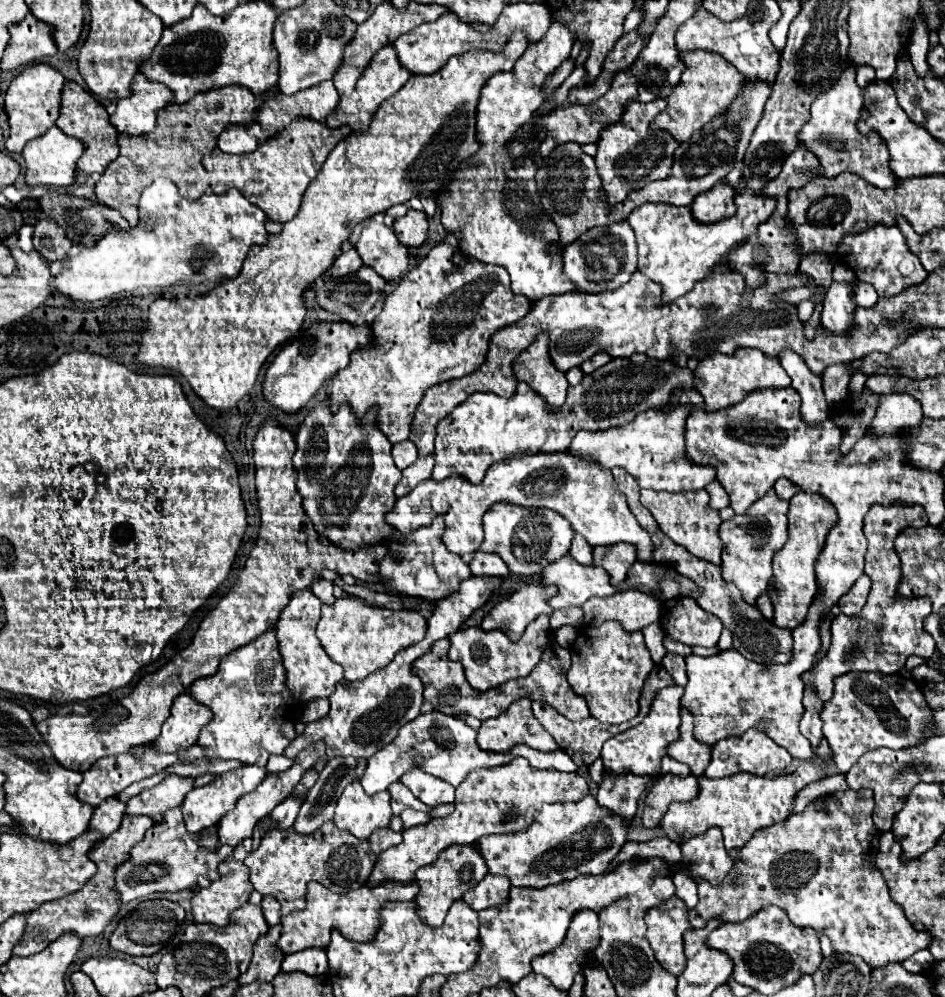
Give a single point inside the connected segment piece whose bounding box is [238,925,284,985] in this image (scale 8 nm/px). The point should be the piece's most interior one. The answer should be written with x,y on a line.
265,964

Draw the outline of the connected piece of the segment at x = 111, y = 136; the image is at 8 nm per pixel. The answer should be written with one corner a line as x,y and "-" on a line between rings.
68,81
62,89
62,107
60,117
56,121
56,127
62,129
68,137
76,137
84,143
86,151
78,159
78,177
92,175
92,173
104,173
106,165
118,157
118,133
114,133
114,127
108,121
108,113
104,105
88,91
84,91
78,83

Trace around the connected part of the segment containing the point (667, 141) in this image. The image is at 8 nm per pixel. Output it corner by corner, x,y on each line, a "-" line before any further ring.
622,115
622,121
618,125
610,125
610,129
602,129
602,137
598,139
598,153
594,157
598,175
602,179
602,189
606,193
606,199
610,205
616,205
626,199
628,193
638,189
638,181
658,181
670,177
674,151
678,147
678,141
674,141
664,131
650,131
648,129
650,117
638,115
636,119
626,119

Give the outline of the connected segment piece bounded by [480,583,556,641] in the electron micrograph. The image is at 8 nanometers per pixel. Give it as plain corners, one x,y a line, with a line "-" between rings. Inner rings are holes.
530,583
512,593
506,601
498,603
482,621
480,629
492,631
498,629
506,633
512,641
518,641
526,625
538,615
552,613
552,607
546,603
546,597
554,595
556,587
544,587
540,583

